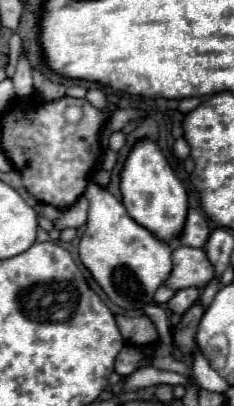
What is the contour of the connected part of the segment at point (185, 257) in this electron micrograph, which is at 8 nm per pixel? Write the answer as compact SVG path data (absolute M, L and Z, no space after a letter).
M181 245L173 251L173 271L165 285L169 285L171 289L185 289L185 287L205 289L213 279L215 279L215 267L211 265L203 249Z

